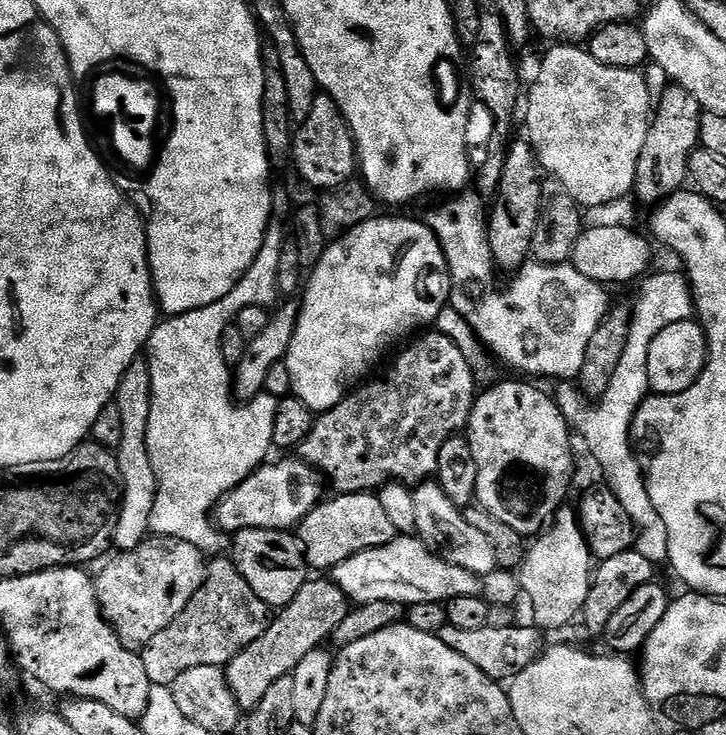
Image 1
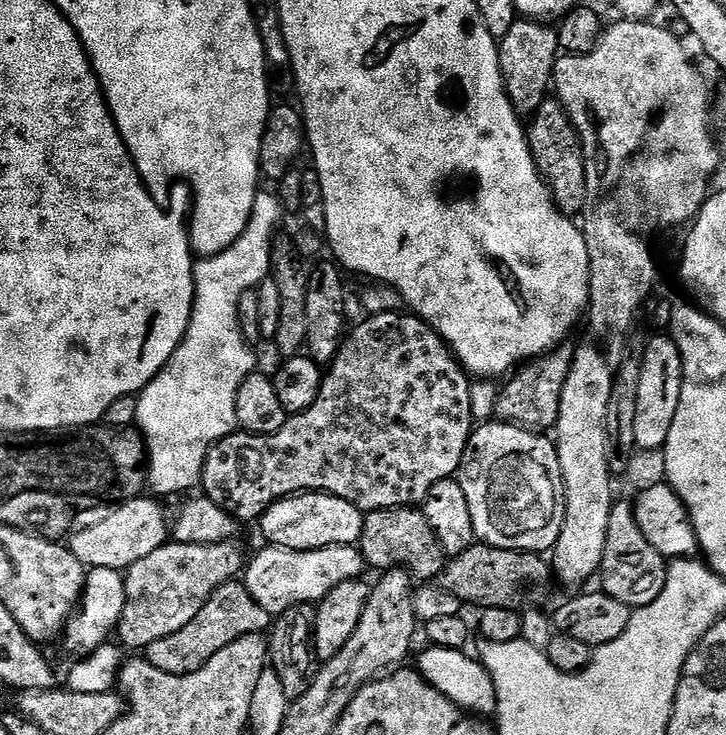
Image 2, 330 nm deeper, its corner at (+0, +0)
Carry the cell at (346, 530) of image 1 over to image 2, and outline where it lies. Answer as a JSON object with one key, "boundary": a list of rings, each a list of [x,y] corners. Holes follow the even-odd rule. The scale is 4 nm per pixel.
{"boundary":[[[301,492],[271,504],[260,516],[258,527],[271,547],[305,552],[339,544],[355,545],[362,532],[364,517],[365,513],[346,502],[346,498],[325,492]]]}

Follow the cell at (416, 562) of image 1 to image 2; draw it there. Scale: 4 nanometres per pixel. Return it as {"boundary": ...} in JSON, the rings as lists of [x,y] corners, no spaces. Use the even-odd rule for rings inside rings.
{"boundary":[[[339,544],[318,550],[295,552],[285,548],[264,546],[256,557],[247,561],[242,572],[242,583],[251,594],[254,602],[262,610],[279,614],[290,610],[293,604],[315,605],[326,599],[334,590],[347,580],[361,579],[366,572],[364,557],[357,547]]]}

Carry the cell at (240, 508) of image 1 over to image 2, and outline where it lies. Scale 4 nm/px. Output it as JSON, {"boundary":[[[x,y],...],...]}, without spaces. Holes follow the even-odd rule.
{"boundary":[[[137,498],[126,500],[105,511],[97,524],[89,528],[81,527],[70,536],[70,549],[74,558],[82,562],[85,569],[114,568],[127,570],[134,562],[146,558],[146,554],[154,554],[163,544],[170,540],[170,520],[164,517],[164,508],[159,499],[144,500]]]}

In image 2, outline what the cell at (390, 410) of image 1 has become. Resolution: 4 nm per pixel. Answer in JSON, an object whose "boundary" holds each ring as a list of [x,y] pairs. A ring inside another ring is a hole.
{"boundary":[[[403,311],[383,312],[377,316],[369,315],[356,329],[343,337],[338,354],[327,365],[324,372],[324,381],[318,390],[318,398],[310,410],[289,415],[288,421],[269,436],[255,436],[253,432],[237,430],[232,435],[222,438],[206,454],[204,474],[202,477],[202,492],[209,500],[213,500],[219,508],[230,513],[238,522],[244,520],[259,521],[260,516],[274,502],[285,500],[287,496],[294,496],[301,492],[325,492],[338,498],[346,498],[361,512],[367,514],[377,512],[383,508],[407,508],[419,505],[430,494],[430,490],[438,482],[455,477],[460,471],[462,454],[466,450],[468,440],[472,437],[474,421],[472,418],[472,384],[469,373],[460,367],[459,360],[452,355],[451,348],[444,339],[432,329],[426,321],[415,314],[404,316]]]}

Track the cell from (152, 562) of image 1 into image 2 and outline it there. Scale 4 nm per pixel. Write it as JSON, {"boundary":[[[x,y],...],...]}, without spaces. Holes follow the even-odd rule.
{"boundary":[[[169,542],[163,544],[154,554],[146,554],[138,562],[134,562],[123,573],[124,577],[124,605],[118,625],[119,643],[125,649],[140,648],[147,650],[150,642],[158,642],[158,638],[166,638],[186,622],[191,622],[194,614],[206,606],[206,602],[222,585],[235,581],[241,575],[246,564],[246,556],[240,553],[239,543],[229,542],[226,544],[178,544]]]}

